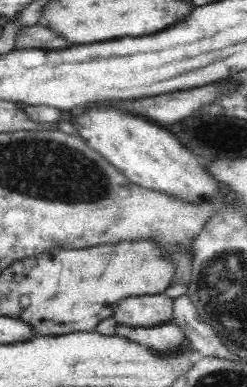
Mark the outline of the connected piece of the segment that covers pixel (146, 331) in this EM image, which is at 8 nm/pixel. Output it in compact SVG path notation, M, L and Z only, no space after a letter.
M174 322L170 323L170 325L156 326L154 328L128 327L118 324L115 327L115 333L144 347L153 349L158 355L172 353L184 343L187 347L191 347L182 328L176 326Z

